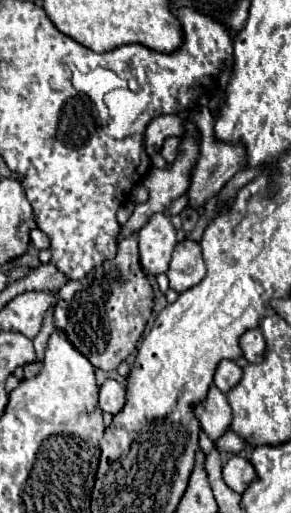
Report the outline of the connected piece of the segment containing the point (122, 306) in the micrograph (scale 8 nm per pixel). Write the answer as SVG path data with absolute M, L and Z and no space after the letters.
M130 234L120 240L114 260L104 262L80 280L60 286L58 304L54 306L54 326L64 330L72 346L84 354L94 368L116 370L136 348L146 320L152 314L152 300L152 286L138 260L138 234Z

